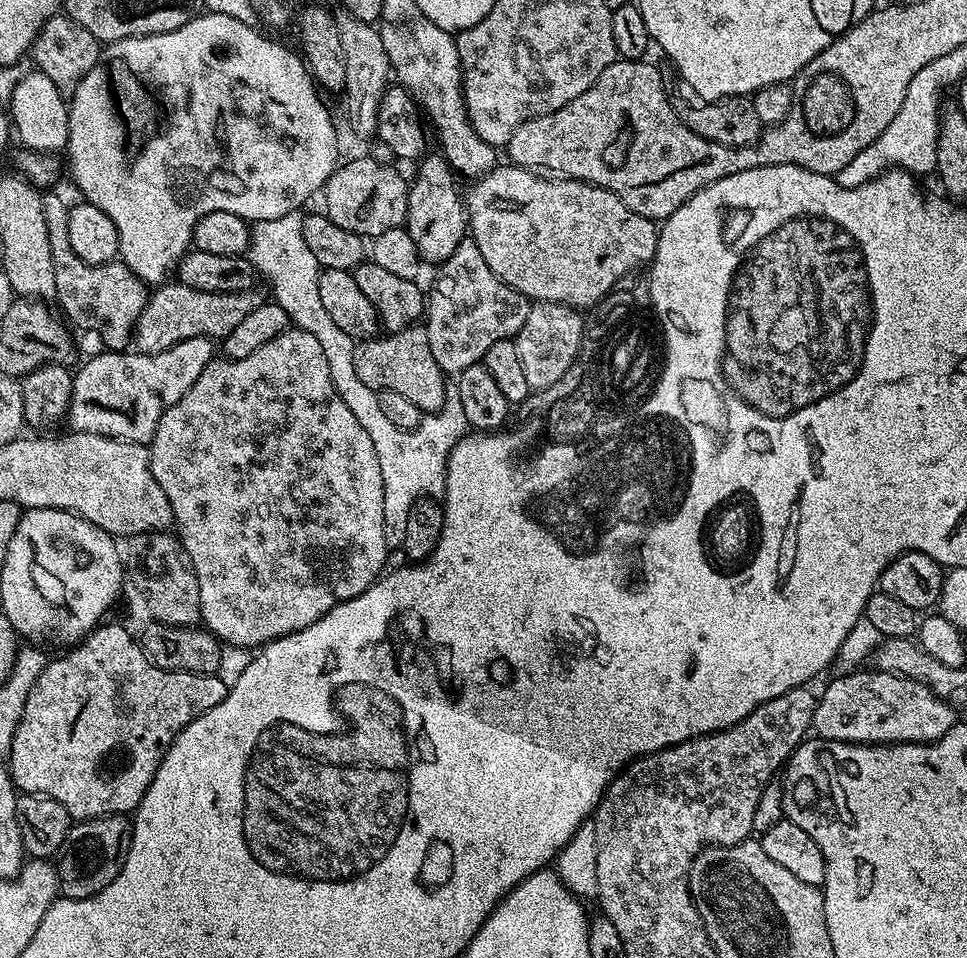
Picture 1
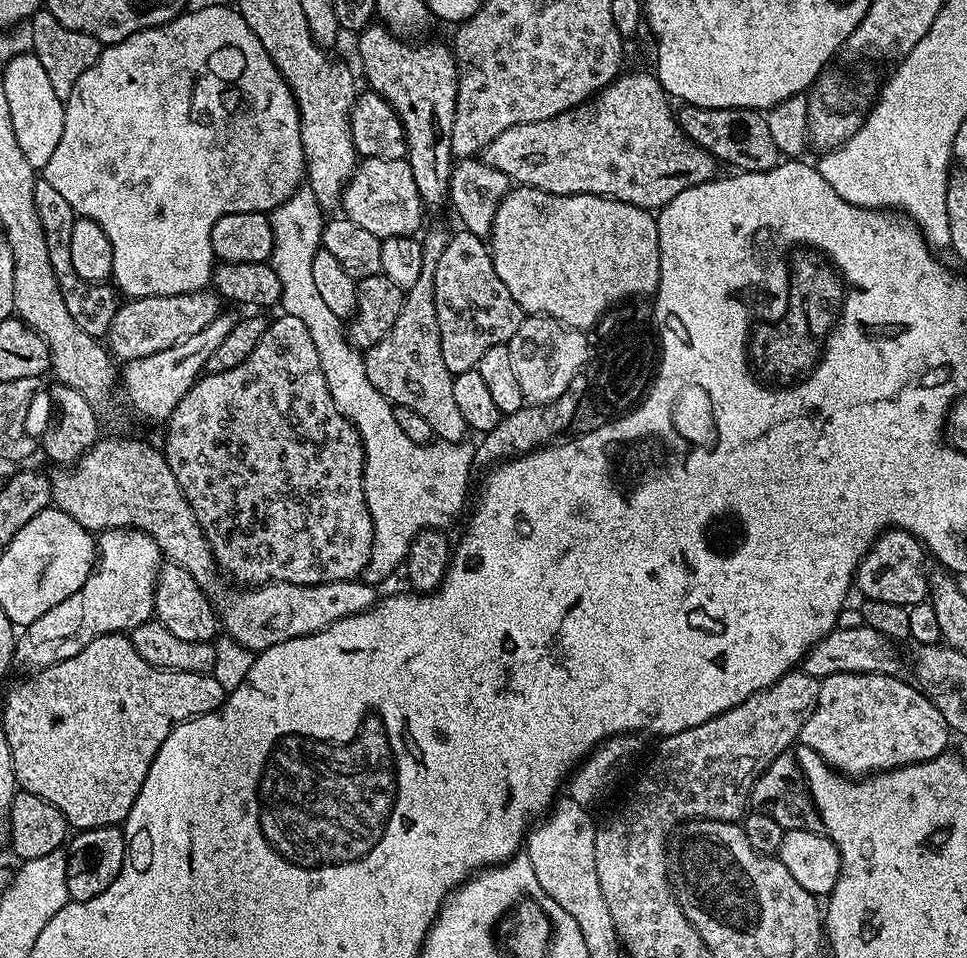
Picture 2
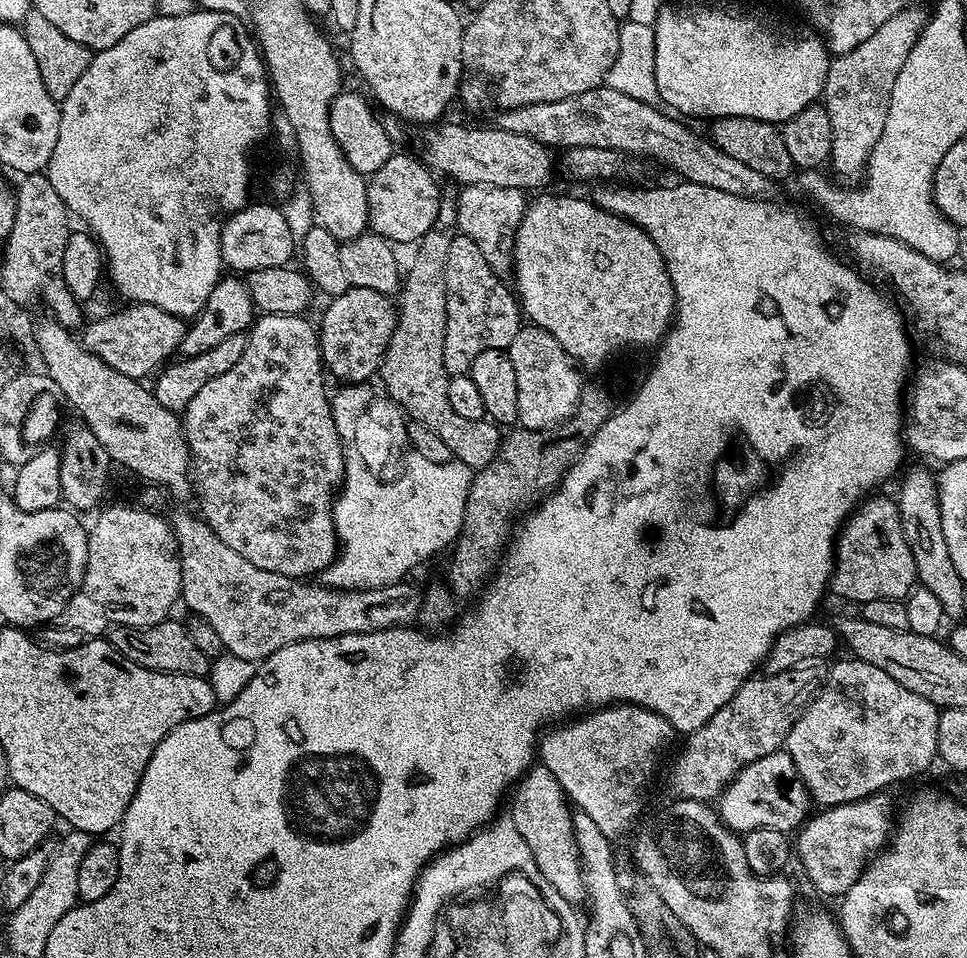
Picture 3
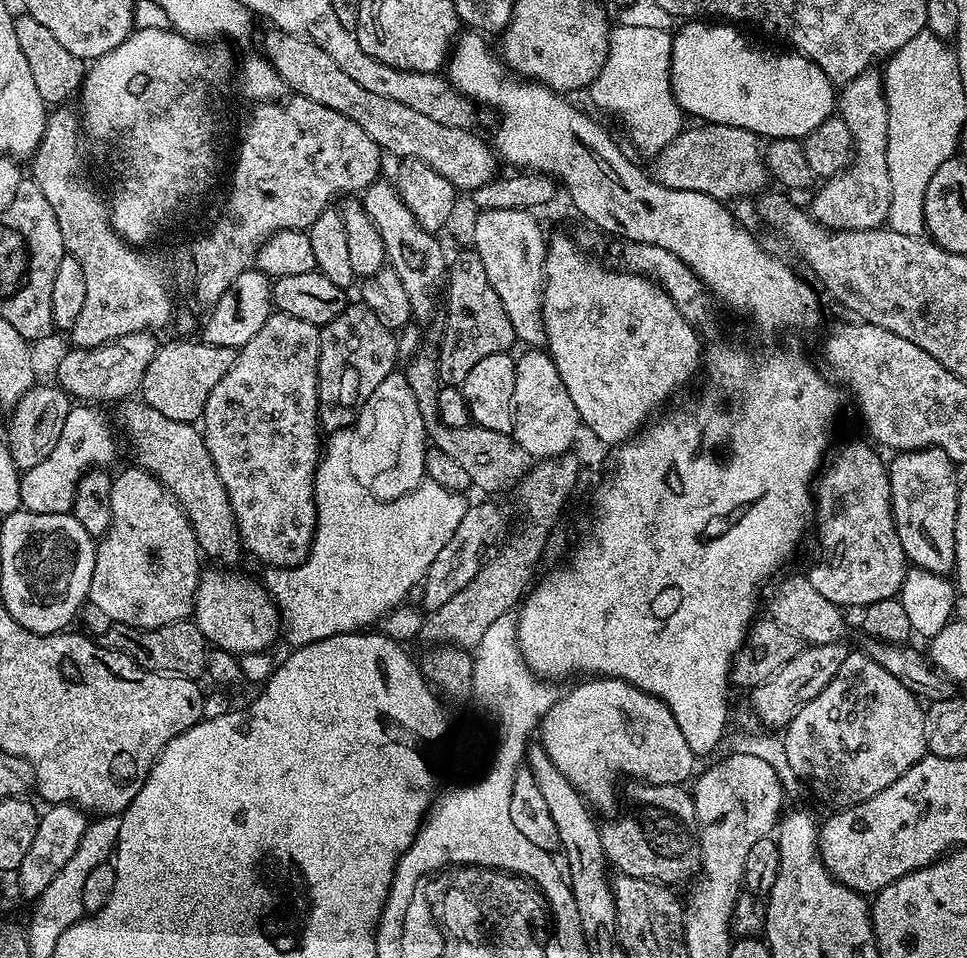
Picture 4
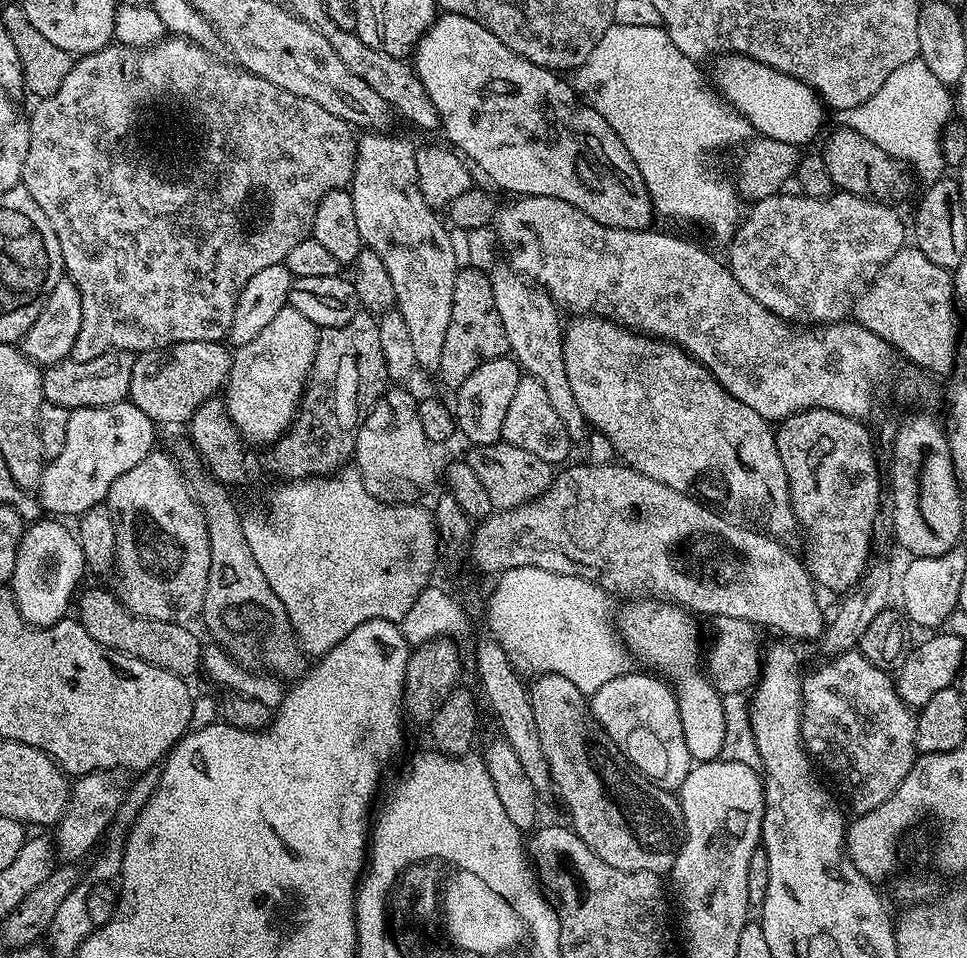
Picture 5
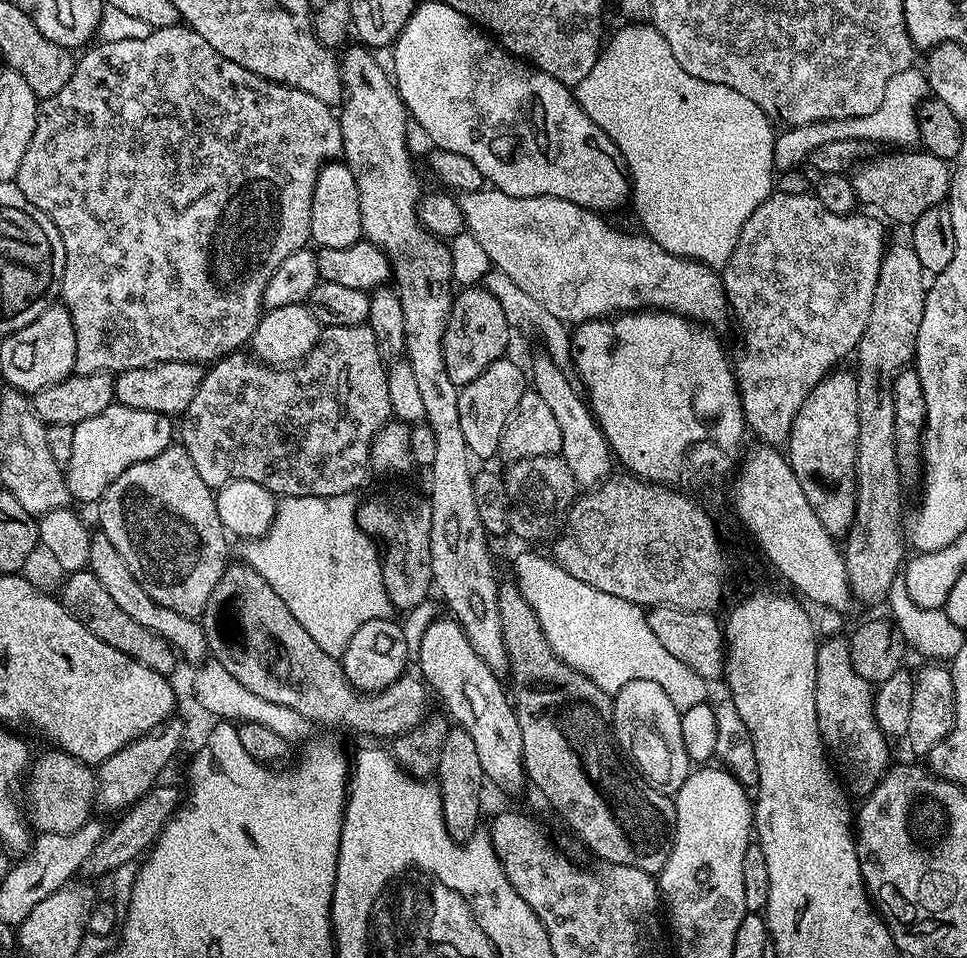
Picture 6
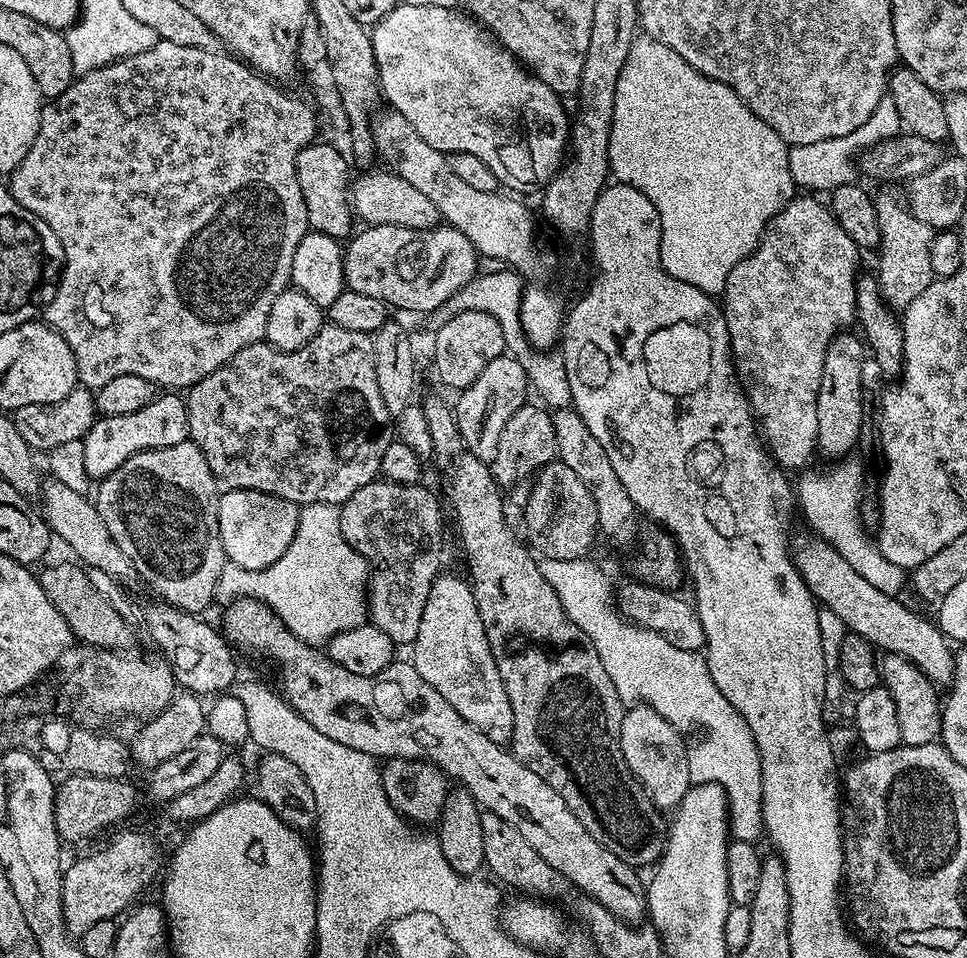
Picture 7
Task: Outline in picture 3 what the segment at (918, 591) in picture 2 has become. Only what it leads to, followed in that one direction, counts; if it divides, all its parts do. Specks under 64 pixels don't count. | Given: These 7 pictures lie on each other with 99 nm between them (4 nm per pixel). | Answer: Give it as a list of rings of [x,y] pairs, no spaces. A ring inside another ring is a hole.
[[[872,494],[861,499],[840,530],[830,588],[840,595],[841,601],[852,600],[858,605],[874,602],[874,598],[905,601],[917,587],[914,554],[910,554],[910,546],[906,546],[902,534],[899,503],[893,497],[891,500],[880,495]]]

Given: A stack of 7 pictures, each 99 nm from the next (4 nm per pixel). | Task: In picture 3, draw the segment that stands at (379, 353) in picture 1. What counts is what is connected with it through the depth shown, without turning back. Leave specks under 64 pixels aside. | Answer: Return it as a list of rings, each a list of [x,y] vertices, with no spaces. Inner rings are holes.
[[[448,182],[440,190],[440,209],[436,225],[424,235],[415,245],[416,257],[412,265],[402,276],[402,291],[398,296],[398,315],[396,329],[390,338],[390,346],[380,363],[378,380],[384,383],[383,391],[389,400],[403,410],[409,421],[430,426],[446,447],[453,458],[462,461],[467,468],[479,470],[487,466],[495,456],[498,456],[502,439],[502,432],[497,425],[487,419],[475,420],[474,418],[458,418],[450,407],[450,398],[446,395],[448,385],[448,371],[444,361],[444,343],[446,342],[446,253],[450,251],[450,242],[456,223],[456,197],[458,188],[455,183]]]

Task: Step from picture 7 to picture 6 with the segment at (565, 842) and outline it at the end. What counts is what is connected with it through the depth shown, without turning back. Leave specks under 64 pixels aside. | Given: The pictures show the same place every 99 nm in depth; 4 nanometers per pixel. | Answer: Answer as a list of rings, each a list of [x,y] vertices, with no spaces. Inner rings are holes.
[[[246,562],[229,563],[225,567],[222,578],[218,578],[218,586],[214,586],[214,594],[210,594],[210,602],[204,607],[202,617],[206,642],[209,653],[246,686],[258,694],[258,698],[266,698],[266,702],[278,702],[278,706],[290,706],[309,725],[325,724],[328,728],[341,728],[344,732],[357,732],[360,736],[388,736],[395,738],[405,736],[410,730],[414,730],[419,724],[429,719],[428,696],[430,689],[419,675],[405,674],[399,676],[390,686],[386,686],[380,692],[362,692],[355,688],[346,678],[344,665],[335,656],[331,656],[314,639],[310,638],[306,630],[302,628],[294,614],[290,614],[290,606],[282,602],[282,598]]]

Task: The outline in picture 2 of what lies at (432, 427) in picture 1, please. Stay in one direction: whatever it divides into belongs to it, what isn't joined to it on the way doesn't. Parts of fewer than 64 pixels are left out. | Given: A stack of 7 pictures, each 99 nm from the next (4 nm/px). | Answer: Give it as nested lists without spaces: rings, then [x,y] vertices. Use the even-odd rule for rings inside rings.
[[[306,186],[297,188],[289,200],[272,209],[270,219],[274,230],[270,263],[274,274],[278,274],[278,282],[282,282],[279,307],[283,315],[299,318],[306,325],[306,330],[310,330],[310,338],[318,350],[318,362],[322,362],[322,374],[326,378],[326,386],[330,386],[330,398],[334,398],[334,406],[338,406],[340,413],[360,431],[360,440],[364,444],[364,493],[374,522],[374,542],[366,576],[372,582],[384,580],[396,567],[399,569],[405,563],[416,535],[428,529],[447,529],[447,524],[452,524],[459,518],[460,511],[464,508],[464,499],[468,496],[468,479],[474,475],[475,447],[472,444],[468,445],[468,442],[458,444],[410,442],[410,438],[406,438],[406,434],[402,434],[402,430],[398,427],[392,413],[393,405],[382,393],[374,390],[370,377],[366,374],[364,352],[352,347],[352,343],[348,340],[345,321],[326,307],[326,301],[321,298],[314,283],[312,273],[314,254],[322,246],[321,240],[326,223],[325,209],[318,206],[314,190]]]

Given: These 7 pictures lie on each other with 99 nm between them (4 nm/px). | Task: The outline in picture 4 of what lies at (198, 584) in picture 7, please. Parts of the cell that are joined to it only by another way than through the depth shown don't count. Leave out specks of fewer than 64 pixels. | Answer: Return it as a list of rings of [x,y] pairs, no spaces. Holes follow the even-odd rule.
[[[139,466],[124,468],[115,473],[110,490],[110,526],[96,545],[94,574],[90,578],[88,600],[111,623],[129,625],[132,628],[156,629],[170,622],[192,616],[196,591],[202,571],[202,553],[196,543],[196,535],[186,514],[147,470]]]

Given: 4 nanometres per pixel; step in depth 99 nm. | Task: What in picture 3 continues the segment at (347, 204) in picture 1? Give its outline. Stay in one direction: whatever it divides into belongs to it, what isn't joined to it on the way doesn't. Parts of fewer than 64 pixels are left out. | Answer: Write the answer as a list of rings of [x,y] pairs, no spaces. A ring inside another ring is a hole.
[[[397,151],[368,180],[368,226],[393,245],[415,245],[436,225],[441,185],[423,160]]]

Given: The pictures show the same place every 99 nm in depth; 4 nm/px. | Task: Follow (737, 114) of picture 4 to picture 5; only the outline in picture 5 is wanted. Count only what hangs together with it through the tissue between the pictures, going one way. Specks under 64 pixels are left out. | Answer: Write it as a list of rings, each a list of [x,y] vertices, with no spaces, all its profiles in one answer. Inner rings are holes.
[[[724,54],[715,64],[715,91],[750,122],[753,133],[799,146],[807,146],[819,134],[824,124],[826,105],[809,84],[751,60],[749,56]]]

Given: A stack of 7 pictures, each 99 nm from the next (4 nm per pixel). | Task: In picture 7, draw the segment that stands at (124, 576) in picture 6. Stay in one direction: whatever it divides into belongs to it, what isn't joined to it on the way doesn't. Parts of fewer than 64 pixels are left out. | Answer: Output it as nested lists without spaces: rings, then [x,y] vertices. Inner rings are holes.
[[[170,602],[159,603],[148,604],[145,608],[143,606],[142,616],[144,612],[144,624],[148,627],[149,638],[160,647],[157,648],[159,653],[172,665],[177,685],[204,698],[227,693],[238,680],[237,653],[233,645],[217,629],[216,633],[206,621],[200,620],[204,618],[199,615],[185,612]]]

